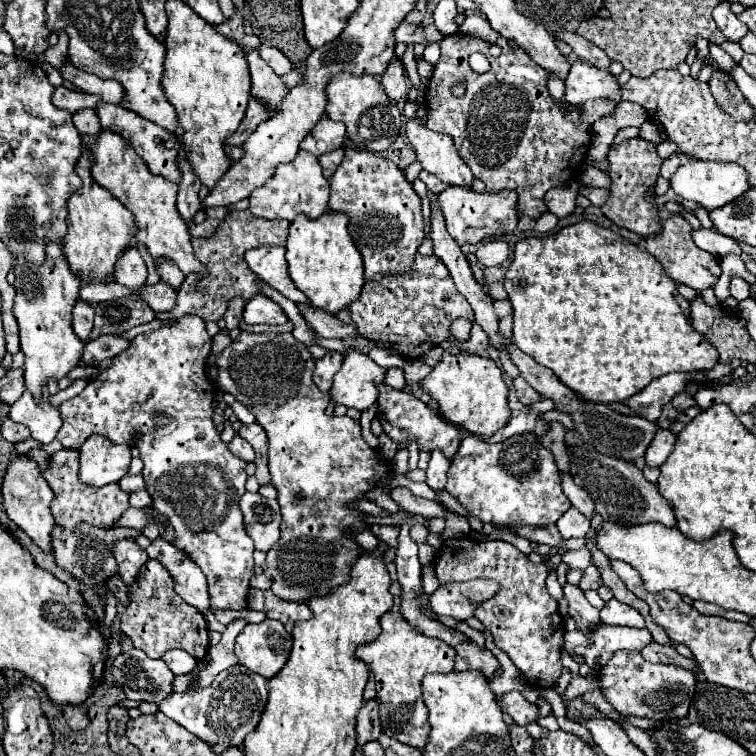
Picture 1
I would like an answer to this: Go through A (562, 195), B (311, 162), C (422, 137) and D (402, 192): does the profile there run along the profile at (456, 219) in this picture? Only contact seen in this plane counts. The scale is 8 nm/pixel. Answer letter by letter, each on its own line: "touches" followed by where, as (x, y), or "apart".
A: apart
B: apart
C: touches (459, 185)
D: apart

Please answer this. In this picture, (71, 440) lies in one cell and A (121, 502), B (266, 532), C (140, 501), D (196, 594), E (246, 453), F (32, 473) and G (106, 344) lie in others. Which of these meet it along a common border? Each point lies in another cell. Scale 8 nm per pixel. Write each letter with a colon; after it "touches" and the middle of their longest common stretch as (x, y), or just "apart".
A: touches (71, 449)
B: touches (243, 522)
C: touches (149, 495)
D: touches (196, 566)
E: touches (235, 454)
F: apart
G: touches (122, 351)

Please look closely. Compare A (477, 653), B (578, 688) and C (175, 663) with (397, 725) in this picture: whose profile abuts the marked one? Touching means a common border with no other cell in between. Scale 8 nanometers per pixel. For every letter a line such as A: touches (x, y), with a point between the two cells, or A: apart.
A: touches (455, 658)
B: apart
C: apart

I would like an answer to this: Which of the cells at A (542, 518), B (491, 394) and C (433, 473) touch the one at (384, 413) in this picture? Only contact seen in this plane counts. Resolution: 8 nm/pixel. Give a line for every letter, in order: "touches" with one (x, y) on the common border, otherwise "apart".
A: touches (457, 450)
B: touches (447, 421)
C: touches (441, 453)

